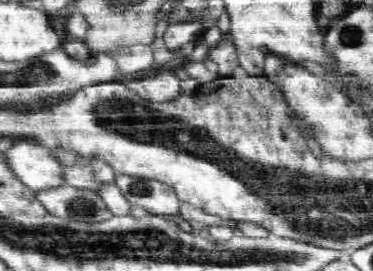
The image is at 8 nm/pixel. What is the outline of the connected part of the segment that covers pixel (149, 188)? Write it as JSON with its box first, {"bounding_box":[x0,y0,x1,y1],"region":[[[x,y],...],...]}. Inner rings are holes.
{"bounding_box":[114,174,182,215],"region":[[[117,174],[114,183],[132,206],[139,206],[153,215],[177,215],[182,203],[173,188],[159,180],[142,176]]]}

